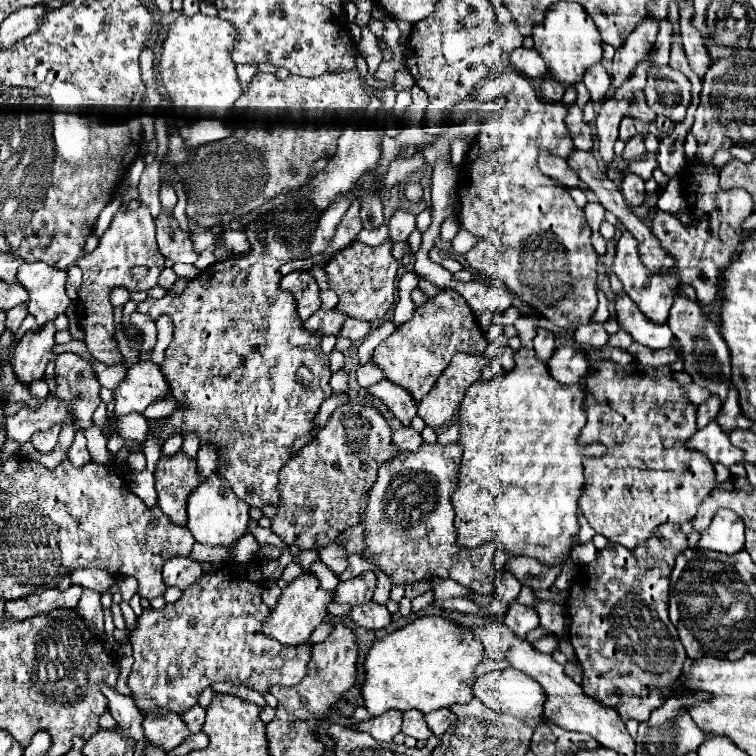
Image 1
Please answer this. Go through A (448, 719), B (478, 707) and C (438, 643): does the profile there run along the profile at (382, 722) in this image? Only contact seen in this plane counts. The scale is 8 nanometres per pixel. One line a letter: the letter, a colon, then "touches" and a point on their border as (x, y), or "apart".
A: apart
B: apart
C: touches (386, 711)

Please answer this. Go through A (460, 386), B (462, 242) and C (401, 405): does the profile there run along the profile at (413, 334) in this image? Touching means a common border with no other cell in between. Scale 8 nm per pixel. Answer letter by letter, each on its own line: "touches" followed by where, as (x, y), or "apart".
A: touches (446, 367)
B: apart
C: touches (403, 388)

